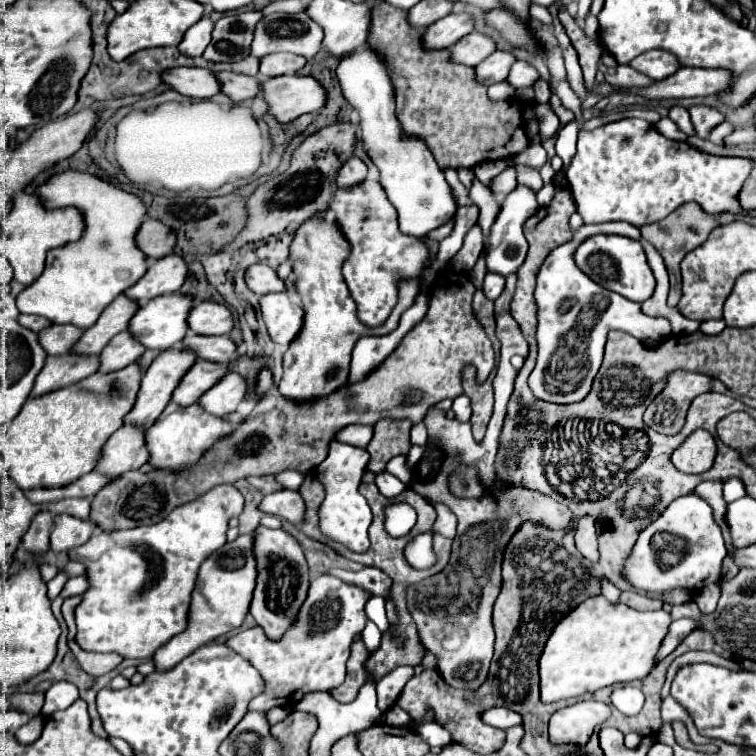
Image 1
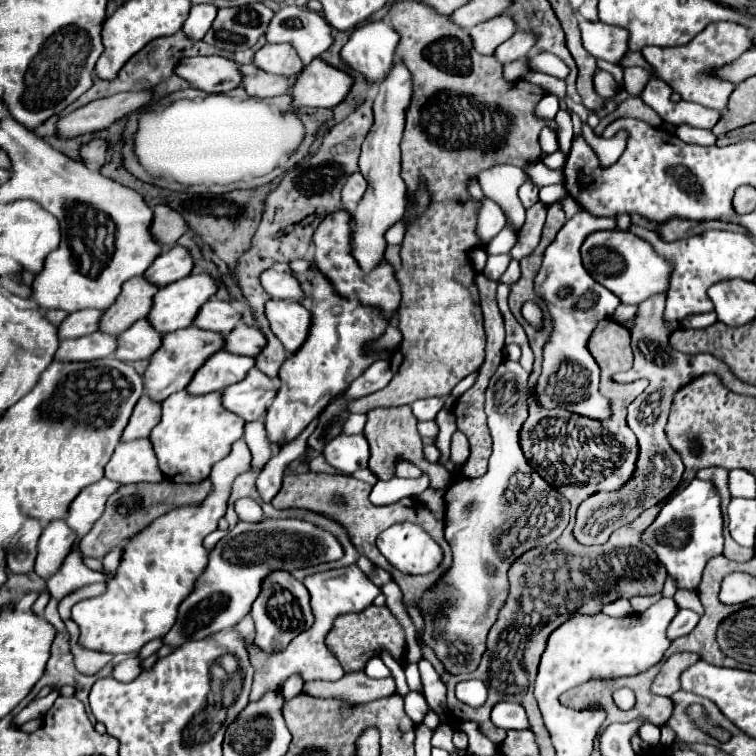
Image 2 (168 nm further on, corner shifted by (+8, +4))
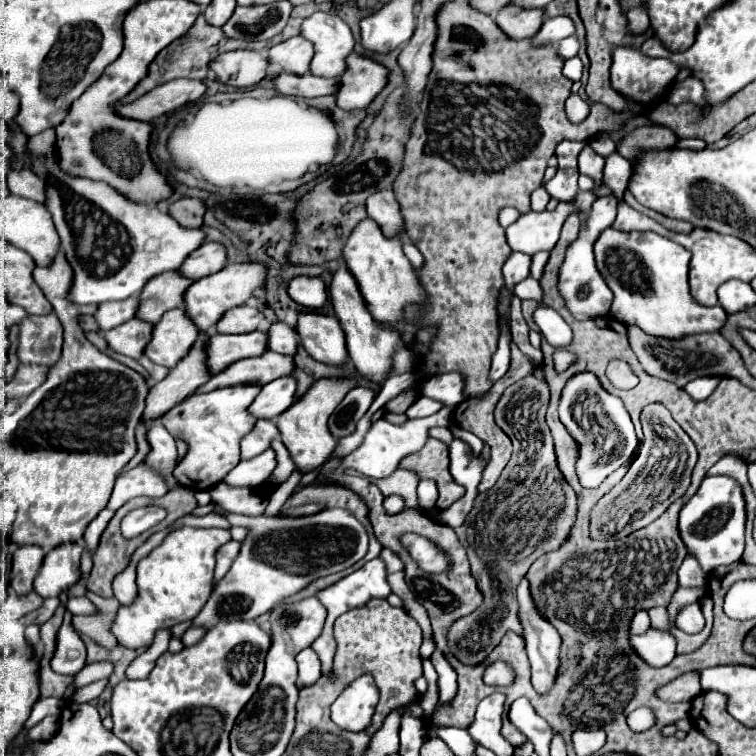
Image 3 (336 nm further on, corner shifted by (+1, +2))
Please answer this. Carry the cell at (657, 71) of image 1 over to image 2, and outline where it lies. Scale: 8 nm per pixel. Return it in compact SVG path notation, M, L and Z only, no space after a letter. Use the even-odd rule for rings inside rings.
M721 21L721 23L707 25L691 43L687 43L683 47L667 47L667 49L665 47L643 47L641 53L643 53L645 61L653 67L655 77L665 81L675 93L681 95L683 101L699 103L707 109L715 109L715 111L723 113L727 107L729 95L735 87L727 81L709 77L707 73L715 67L721 67L721 65L737 59L749 47L751 47L751 39L749 39L745 27Z

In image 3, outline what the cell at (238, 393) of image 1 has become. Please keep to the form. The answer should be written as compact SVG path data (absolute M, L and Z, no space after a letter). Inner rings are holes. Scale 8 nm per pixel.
M294 377L274 379L262 387L260 395L250 405L248 411L256 419L276 419L290 405L294 405L294 395L296 395L296 379Z

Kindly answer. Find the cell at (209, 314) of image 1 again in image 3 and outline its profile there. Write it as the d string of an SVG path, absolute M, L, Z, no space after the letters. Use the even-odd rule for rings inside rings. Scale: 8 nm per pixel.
M240 305L224 313L224 317L218 321L216 329L220 333L250 333L256 331L264 321L262 311L258 311L254 305Z

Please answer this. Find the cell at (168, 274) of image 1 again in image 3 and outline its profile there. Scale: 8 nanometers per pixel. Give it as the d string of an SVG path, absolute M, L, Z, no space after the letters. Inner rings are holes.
M206 241L200 249L196 249L180 267L180 273L190 279L202 279L204 275L212 275L228 263L228 255L222 243Z

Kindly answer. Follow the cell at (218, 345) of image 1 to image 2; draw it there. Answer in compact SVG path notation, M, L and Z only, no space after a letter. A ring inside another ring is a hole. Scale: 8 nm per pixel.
M245 323L237 325L231 333L225 335L225 351L237 355L257 355L259 349L265 345L265 337L257 327L249 327Z

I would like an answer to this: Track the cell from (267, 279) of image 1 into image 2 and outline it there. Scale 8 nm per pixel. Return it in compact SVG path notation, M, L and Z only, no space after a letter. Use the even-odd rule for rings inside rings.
M277 269L263 271L261 287L273 299L289 299L289 301L303 299L303 289L301 289L299 281L287 271L277 271Z

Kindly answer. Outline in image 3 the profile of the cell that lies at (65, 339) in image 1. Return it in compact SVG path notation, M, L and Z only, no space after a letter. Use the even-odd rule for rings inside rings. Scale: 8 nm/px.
M134 295L134 297L128 297L124 301L106 301L106 303L102 303L98 313L94 315L100 329L108 331L108 329L112 329L116 325L122 325L124 321L132 319L136 315L136 309L138 309L138 299L140 297Z

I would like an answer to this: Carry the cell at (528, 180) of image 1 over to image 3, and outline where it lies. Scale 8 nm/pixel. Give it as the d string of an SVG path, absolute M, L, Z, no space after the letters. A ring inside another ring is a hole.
M540 187L540 189L536 189L532 193L532 209L534 211L544 211L548 201L550 201L550 195L548 195L548 191L544 187Z

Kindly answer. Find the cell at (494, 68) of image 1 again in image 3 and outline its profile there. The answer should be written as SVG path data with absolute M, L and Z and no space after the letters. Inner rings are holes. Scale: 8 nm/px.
M558 15L558 17L546 17L542 23L542 29L532 37L534 45L548 45L548 43L556 43L562 41L570 35L576 33L574 21L566 15Z

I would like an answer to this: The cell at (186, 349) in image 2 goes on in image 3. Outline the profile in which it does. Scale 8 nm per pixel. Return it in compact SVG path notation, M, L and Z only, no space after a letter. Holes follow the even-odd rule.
M262 329L244 335L222 335L214 333L208 339L208 367L212 373L224 371L234 361L246 357L258 357L268 349L268 335Z

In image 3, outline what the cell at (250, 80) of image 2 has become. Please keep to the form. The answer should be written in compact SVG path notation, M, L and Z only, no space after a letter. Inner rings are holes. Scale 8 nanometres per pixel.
M278 73L274 79L274 89L278 89L282 95L292 95L292 97L334 95L338 93L338 79L322 79L312 73L306 75Z

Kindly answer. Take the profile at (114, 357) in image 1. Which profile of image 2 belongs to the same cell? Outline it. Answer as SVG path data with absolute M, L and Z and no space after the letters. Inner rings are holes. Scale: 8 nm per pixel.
M141 319L117 337L117 351L113 357L125 363L149 359L159 345L161 345L161 333L157 333L147 323L147 319Z

